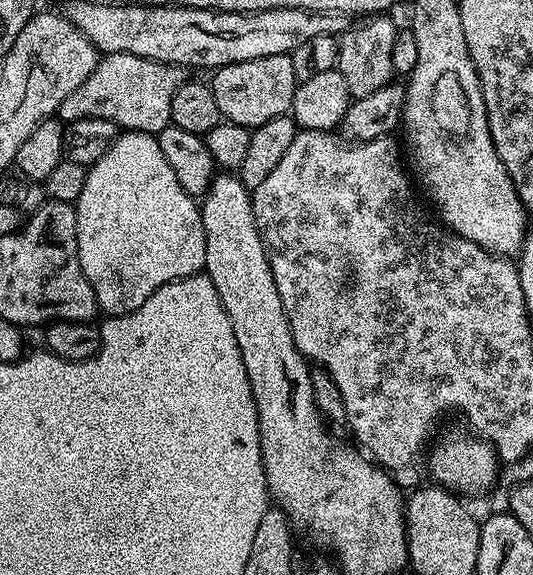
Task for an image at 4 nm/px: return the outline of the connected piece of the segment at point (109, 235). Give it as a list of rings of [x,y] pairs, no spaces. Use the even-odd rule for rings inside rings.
[[[143,131],[120,133],[110,149],[87,168],[85,189],[81,189],[81,197],[75,199],[73,206],[77,217],[79,264],[104,316],[129,313],[145,305],[161,285],[198,275],[206,268],[205,229],[200,204],[196,196],[181,189],[154,135]]]

